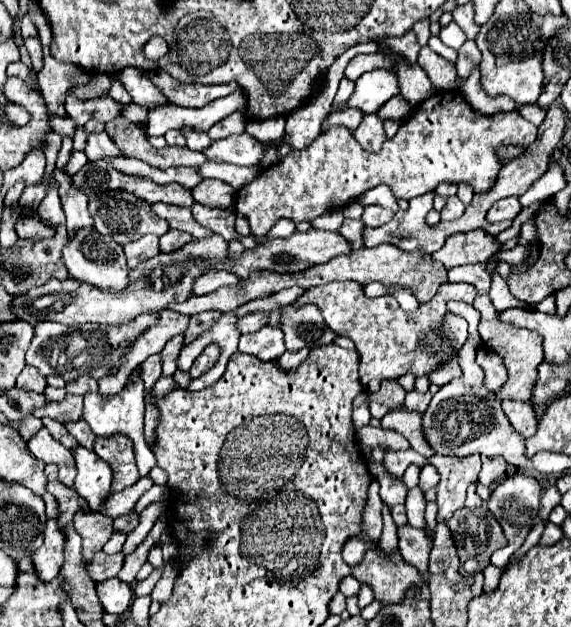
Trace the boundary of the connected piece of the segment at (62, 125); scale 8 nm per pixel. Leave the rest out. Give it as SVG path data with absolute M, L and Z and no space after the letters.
M49 113L49 117L51 117L51 127L59 133L59 135L73 135L75 133L75 121L71 121L71 119L63 119L63 117L59 117L59 115L53 115L53 113Z

